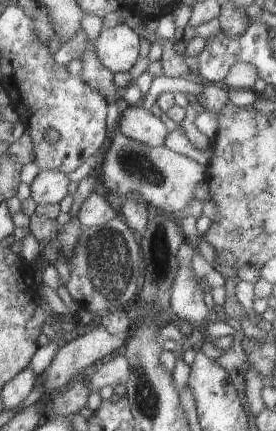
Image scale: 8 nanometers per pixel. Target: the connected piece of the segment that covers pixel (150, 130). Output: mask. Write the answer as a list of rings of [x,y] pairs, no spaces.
[[[140,104],[124,105],[119,114],[116,131],[150,147],[164,146],[169,132],[159,117],[142,109]]]

